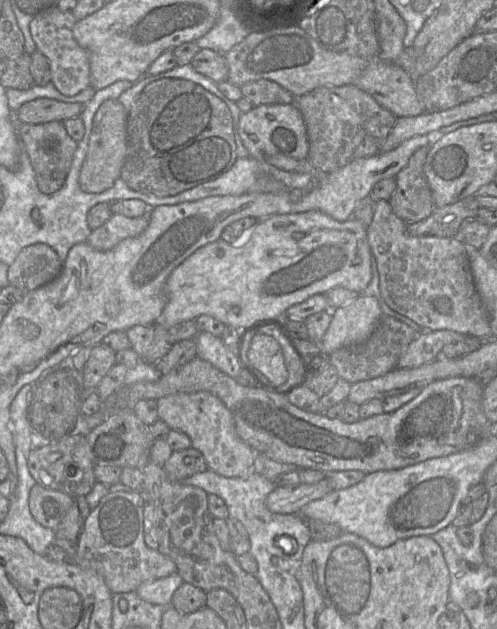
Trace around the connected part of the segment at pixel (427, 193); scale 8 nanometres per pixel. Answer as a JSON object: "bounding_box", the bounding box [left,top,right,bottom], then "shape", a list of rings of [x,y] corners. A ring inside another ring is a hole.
{"bounding_box":[388,144,437,224],"shape":[[[432,144],[417,149],[409,158],[407,165],[395,176],[396,190],[388,200],[393,212],[407,224],[421,221],[437,208],[423,165]]]}

